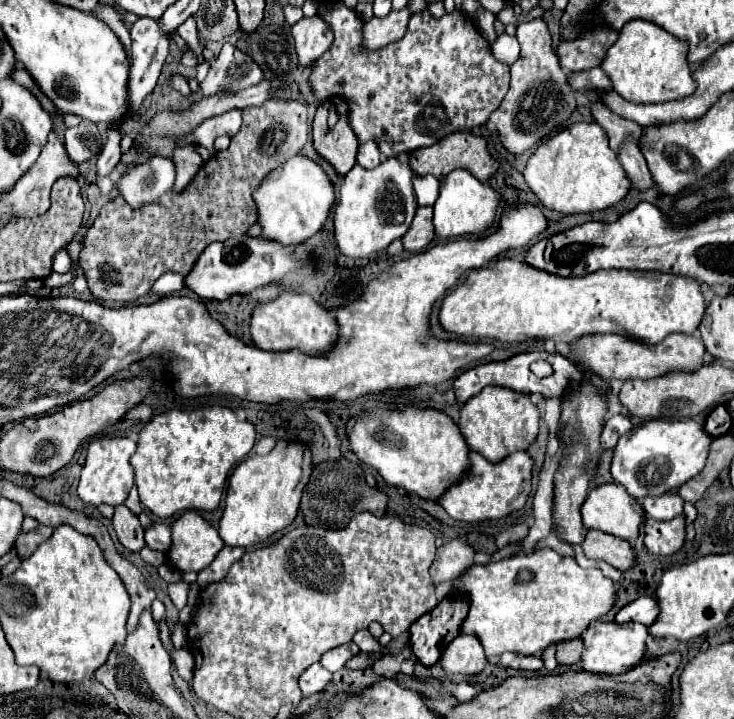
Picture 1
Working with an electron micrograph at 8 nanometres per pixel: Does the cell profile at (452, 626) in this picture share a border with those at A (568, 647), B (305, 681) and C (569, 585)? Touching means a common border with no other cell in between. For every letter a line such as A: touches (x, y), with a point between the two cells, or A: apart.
A: apart
B: apart
C: touches (467, 609)

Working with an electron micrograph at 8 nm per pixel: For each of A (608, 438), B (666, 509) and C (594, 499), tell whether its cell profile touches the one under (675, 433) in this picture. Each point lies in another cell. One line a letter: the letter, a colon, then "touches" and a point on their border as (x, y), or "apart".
A: touches (622, 435)
B: touches (656, 495)
C: touches (628, 492)

